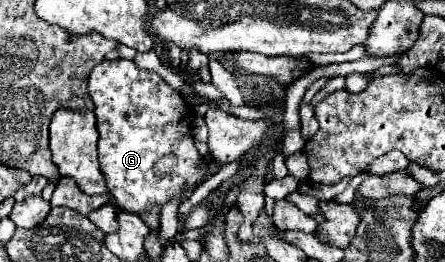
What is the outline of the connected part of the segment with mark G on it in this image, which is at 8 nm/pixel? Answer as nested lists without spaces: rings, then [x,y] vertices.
[[[105,60],[89,76],[89,96],[95,104],[99,130],[99,170],[105,176],[107,188],[119,208],[141,214],[149,206],[163,206],[175,194],[191,194],[193,188],[207,176],[201,154],[195,150],[191,136],[193,112],[183,96],[173,90],[159,74],[141,70],[133,60]]]

